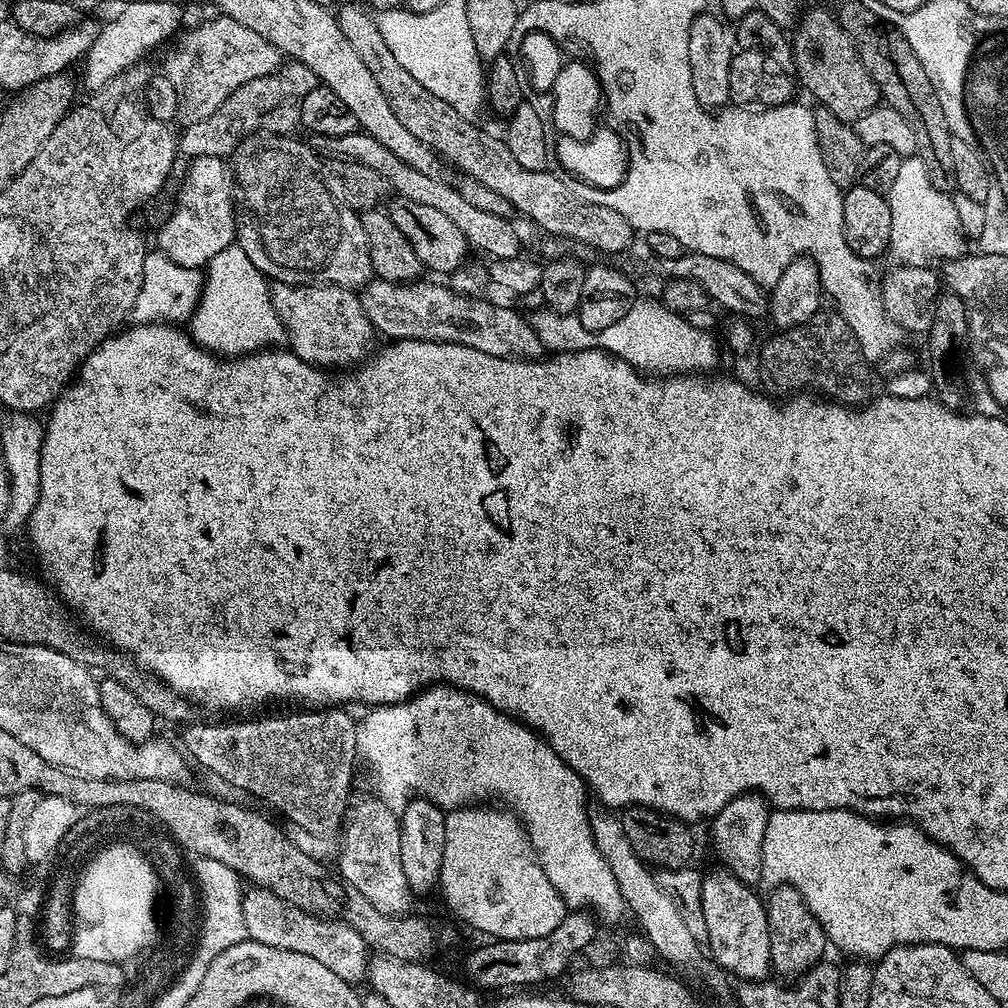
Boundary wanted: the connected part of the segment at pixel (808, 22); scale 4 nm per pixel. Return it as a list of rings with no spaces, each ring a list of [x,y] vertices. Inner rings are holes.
[[[810,8],[799,17],[790,36],[790,53],[796,63],[795,79],[799,83],[801,80],[805,90],[814,99],[820,100],[816,102],[830,109],[835,116],[854,122],[871,108],[877,107],[881,99],[880,90],[862,66],[862,58],[858,58],[858,50],[854,50],[854,42],[840,25],[839,19],[824,8]]]

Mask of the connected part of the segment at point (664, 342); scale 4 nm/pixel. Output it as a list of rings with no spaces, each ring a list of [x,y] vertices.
[[[637,297],[630,310],[611,325],[611,328],[616,328],[616,344],[644,344],[644,348],[636,348],[640,356],[636,356],[636,360],[628,360],[628,364],[646,374],[713,371],[718,360],[715,338],[688,321],[691,319],[685,315],[668,309],[662,301],[652,298]]]

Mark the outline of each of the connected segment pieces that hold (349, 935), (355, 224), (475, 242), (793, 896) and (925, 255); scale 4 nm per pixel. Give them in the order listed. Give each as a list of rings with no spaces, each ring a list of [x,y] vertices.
[[[252,886],[249,889],[249,892],[247,889],[242,896],[242,918],[244,919],[247,939],[262,942],[262,946],[278,946],[282,950],[294,950],[298,954],[310,954],[310,958],[322,962],[322,966],[326,966],[326,970],[338,974],[338,978],[342,978],[346,983],[353,986],[359,985],[359,980],[363,981],[367,977],[370,949],[358,934],[358,930],[354,930],[339,918],[321,918],[306,914],[302,910],[290,906],[285,900],[278,898],[272,892],[267,892],[265,888]]]
[[[269,135],[261,144],[235,153],[238,204],[244,207],[236,226],[238,246],[269,281],[363,289],[374,275],[360,217],[340,209],[341,201],[323,182],[321,157],[307,143],[292,138]]]
[[[357,130],[345,136],[312,136],[310,144],[317,153],[323,154],[325,157],[343,158],[358,162],[362,166],[370,166],[370,170],[382,174],[389,189],[393,193],[397,192],[397,197],[410,203],[432,206],[439,212],[446,214],[462,230],[468,245],[475,250],[477,248],[478,251],[485,252],[488,258],[492,260],[514,259],[521,255],[520,236],[512,229],[511,219],[507,215],[480,210],[471,204],[469,197],[464,192],[460,193],[458,189],[451,188],[442,180],[435,180],[435,175],[432,172],[414,170],[414,166],[402,162],[396,154],[386,150],[386,146],[382,146],[367,132]]]
[[[777,885],[772,892],[766,900],[771,969],[781,979],[796,980],[823,959],[822,954],[828,948],[827,936],[822,925],[810,914],[796,888],[791,885]]]
[[[919,155],[910,156],[901,159],[898,166],[898,175],[894,177],[894,186],[887,192],[888,205],[890,206],[890,218],[892,219],[892,242],[890,245],[890,256],[893,256],[893,261],[899,262],[901,265],[909,268],[928,268],[931,265],[931,260],[942,262],[946,259],[952,259],[955,256],[965,255],[966,248],[964,248],[964,224],[960,221],[960,216],[956,213],[956,208],[952,205],[952,196],[947,192],[940,192],[938,186],[934,186],[934,182],[930,182],[930,174],[926,170],[926,162],[920,160]]]

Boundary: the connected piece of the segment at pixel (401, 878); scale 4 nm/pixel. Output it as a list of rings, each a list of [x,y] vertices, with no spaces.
[[[369,794],[369,796],[351,797],[344,814],[342,823],[342,833],[344,837],[340,840],[340,872],[347,887],[358,890],[370,906],[374,906],[382,914],[388,916],[388,904],[404,904],[404,884],[406,874],[402,874],[402,850],[400,849],[400,822],[397,813],[389,808],[379,796]]]

